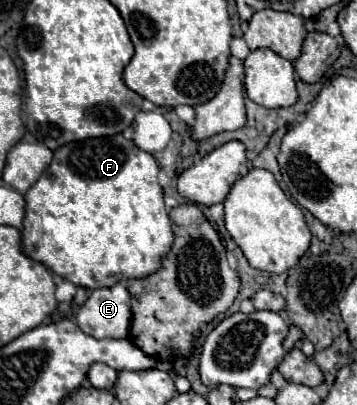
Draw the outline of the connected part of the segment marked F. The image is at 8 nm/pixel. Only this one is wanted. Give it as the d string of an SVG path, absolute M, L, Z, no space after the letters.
M122 133L112 137L96 137L74 141L58 147L50 167L24 193L24 253L44 263L56 275L70 279L86 289L96 289L98 277L116 275L118 279L142 279L162 267L162 259L172 247L172 223L164 205L162 187L158 183L156 159L136 147Z

